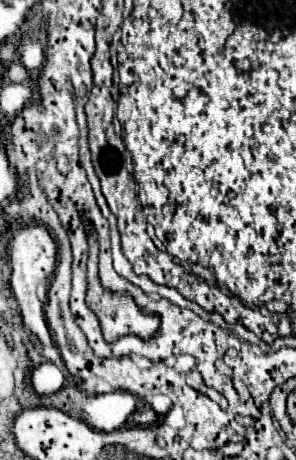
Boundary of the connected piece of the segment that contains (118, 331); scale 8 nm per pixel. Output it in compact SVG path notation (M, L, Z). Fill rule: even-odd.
M84 220L84 228L88 234L88 292L86 292L86 304L88 308L96 314L100 328L102 328L102 336L106 342L116 342L122 336L138 336L142 340L148 340L150 336L154 336L160 328L160 316L158 314L148 314L144 310L140 310L134 302L134 298L128 292L112 292L106 290L100 284L98 278L98 242L96 242L96 232L92 228L92 224L88 220Z

